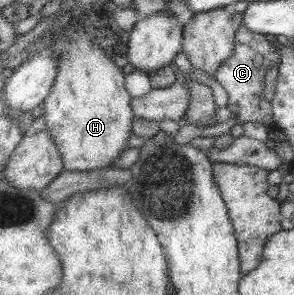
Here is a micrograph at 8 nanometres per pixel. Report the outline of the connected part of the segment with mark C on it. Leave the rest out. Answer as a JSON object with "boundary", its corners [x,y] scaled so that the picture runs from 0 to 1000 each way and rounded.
{"boundary":[[[806,85],[796,119],[793,180],[759,203],[721,254],[769,308],[769,359],[793,393],[806,397],[816,420],[888,414],[925,434],[922,353],[901,342],[891,319],[898,254],[915,224],[946,214],[946,176],[901,136],[901,122],[847,105],[820,85]]]}

